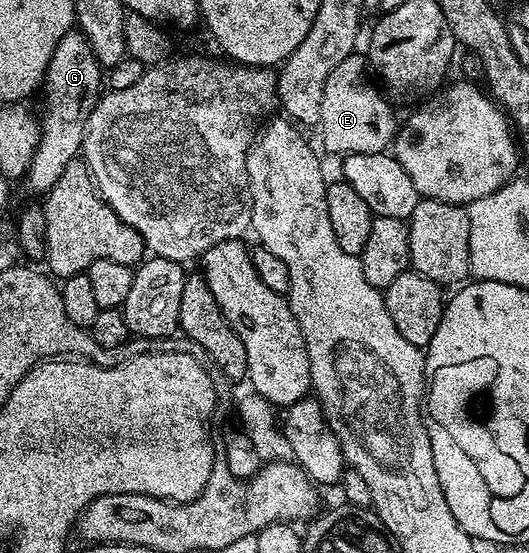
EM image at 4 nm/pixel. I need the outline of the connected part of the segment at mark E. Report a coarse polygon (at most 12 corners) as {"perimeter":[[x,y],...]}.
{"perimeter":[[355,52],[323,88],[321,142],[336,156],[388,151],[390,99]]}

